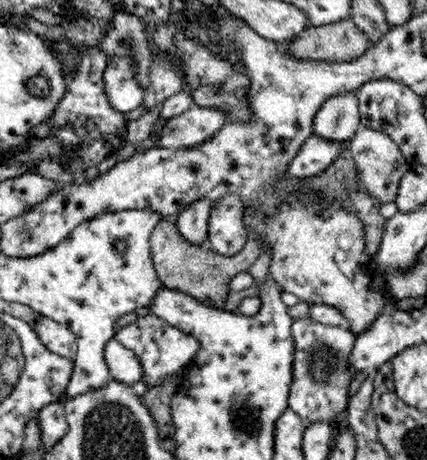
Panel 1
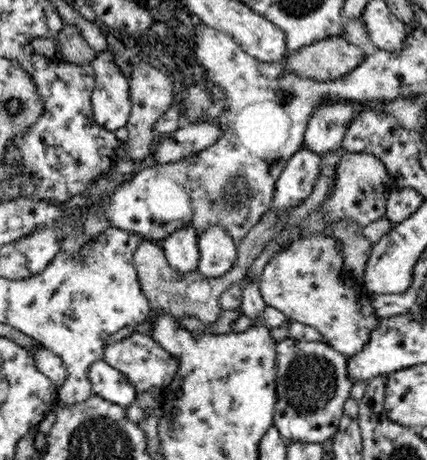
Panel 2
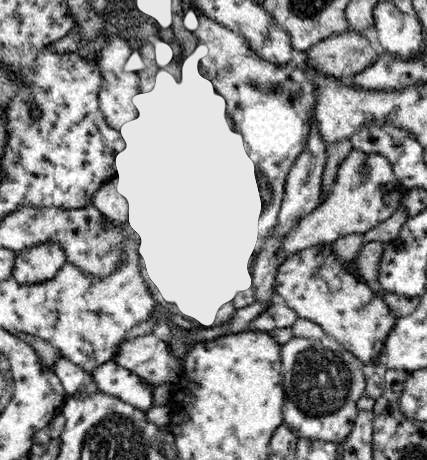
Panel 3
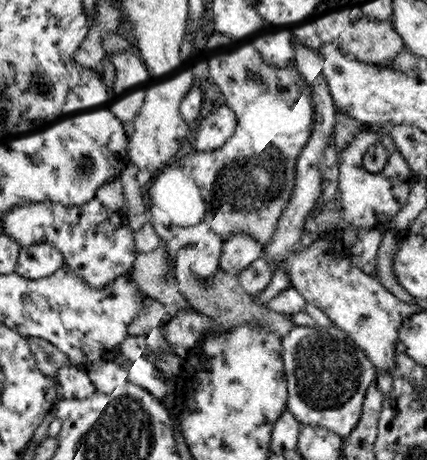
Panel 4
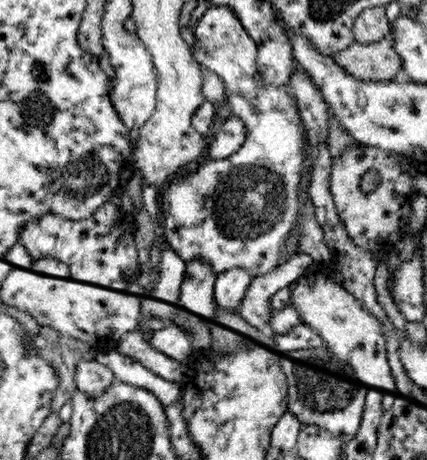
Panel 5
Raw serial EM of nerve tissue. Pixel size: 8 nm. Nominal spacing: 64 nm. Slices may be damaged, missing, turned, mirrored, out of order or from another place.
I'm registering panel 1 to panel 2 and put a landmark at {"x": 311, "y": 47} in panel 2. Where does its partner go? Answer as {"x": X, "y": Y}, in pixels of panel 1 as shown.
{"x": 324, "y": 27}

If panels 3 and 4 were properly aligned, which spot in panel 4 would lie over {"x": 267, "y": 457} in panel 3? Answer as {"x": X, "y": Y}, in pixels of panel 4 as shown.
{"x": 270, "y": 445}

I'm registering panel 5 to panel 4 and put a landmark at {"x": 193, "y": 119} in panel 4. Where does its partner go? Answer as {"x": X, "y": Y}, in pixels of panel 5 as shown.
{"x": 201, "y": 129}

